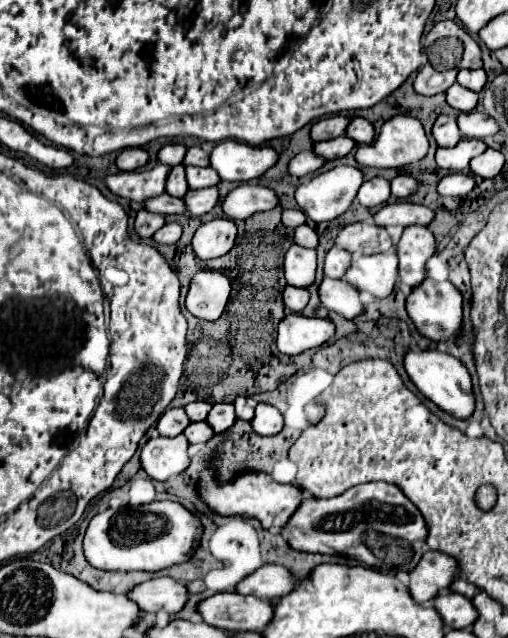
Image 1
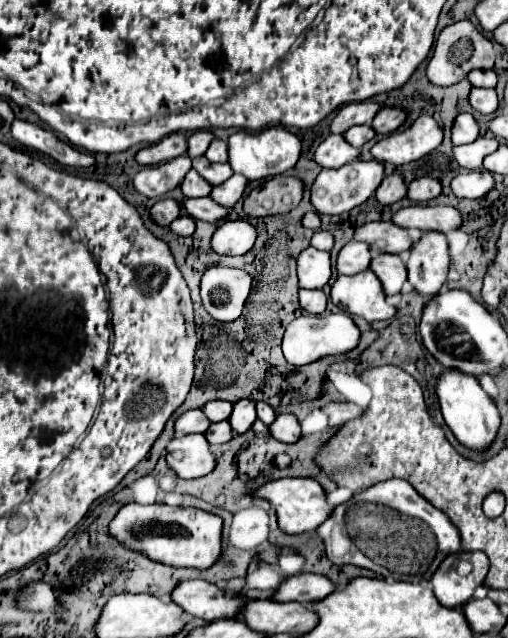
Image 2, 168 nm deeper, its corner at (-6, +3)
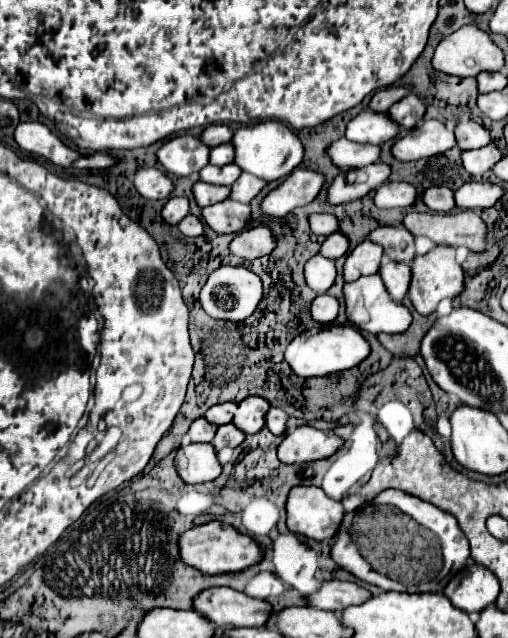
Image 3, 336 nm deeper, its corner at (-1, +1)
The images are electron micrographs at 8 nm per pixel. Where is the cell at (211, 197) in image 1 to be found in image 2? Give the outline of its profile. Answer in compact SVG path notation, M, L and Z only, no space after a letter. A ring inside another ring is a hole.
M233 175L233 177L229 177L229 181L213 187L209 197L211 197L213 201L217 201L217 205L233 207L233 205L241 199L247 183L249 183L249 181L247 181L243 175Z

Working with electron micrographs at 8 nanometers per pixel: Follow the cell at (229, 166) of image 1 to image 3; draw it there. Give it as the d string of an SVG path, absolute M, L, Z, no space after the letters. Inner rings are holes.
M260 121L256 125L240 127L234 133L232 143L234 143L234 149L236 149L234 163L242 171L252 173L252 175L266 179L266 181L276 181L276 179L288 177L300 165L300 161L304 157L302 141L280 121Z

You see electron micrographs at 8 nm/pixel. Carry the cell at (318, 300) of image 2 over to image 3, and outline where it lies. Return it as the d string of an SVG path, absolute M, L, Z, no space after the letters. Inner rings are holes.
M324 293L324 295L320 295L320 297L316 297L316 299L312 301L312 309L310 309L310 311L312 311L312 317L314 317L318 323L322 323L322 325L332 325L334 319L338 317L340 303L338 303L336 297Z

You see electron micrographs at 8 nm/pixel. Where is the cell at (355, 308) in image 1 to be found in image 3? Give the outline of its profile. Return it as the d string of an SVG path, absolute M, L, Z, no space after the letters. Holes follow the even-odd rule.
M380 275L360 277L354 283L346 283L344 285L344 295L346 295L346 315L348 315L348 321L352 325L360 327L362 331L368 331L372 335L378 335L378 333L404 333L410 327L410 323L412 323L410 311L402 303L396 303L388 295Z

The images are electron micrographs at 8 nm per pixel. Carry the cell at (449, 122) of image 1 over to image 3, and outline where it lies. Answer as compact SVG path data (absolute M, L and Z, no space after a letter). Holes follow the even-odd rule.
M464 121L460 125L456 125L454 129L456 133L456 141L460 149L476 149L476 147L484 147L492 141L490 131L474 121Z

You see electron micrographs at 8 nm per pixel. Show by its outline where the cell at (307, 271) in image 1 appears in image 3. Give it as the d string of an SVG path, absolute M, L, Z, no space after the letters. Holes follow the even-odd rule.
M314 255L306 263L304 273L306 273L308 287L314 289L316 293L326 293L336 281L336 265L334 265L334 261L330 261L330 259L322 257L322 255Z

